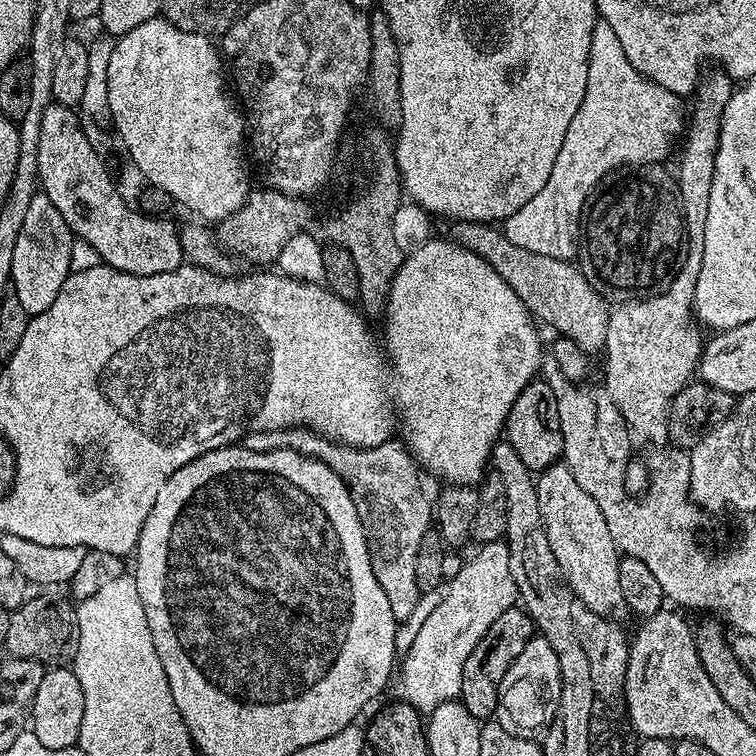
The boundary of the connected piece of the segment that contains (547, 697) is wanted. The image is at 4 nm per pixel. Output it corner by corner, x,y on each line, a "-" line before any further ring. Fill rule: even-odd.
533,635
502,678
500,698
496,705
498,722
510,734
535,737
535,732
547,729
554,718
561,690
562,674
558,674
558,657
554,655
554,649
544,636

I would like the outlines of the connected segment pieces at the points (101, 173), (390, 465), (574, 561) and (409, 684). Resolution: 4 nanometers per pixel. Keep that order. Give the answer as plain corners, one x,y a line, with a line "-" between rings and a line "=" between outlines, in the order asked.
55,102
48,105
42,114
42,134
38,138
38,170
40,171
39,187
43,195
58,206
66,226
70,226
73,237
84,240
99,254
101,261
111,268
122,270
126,274
166,274
185,263
186,257
180,241
180,228
172,225
168,218
145,216
143,212
132,208
124,201
122,193
116,189
108,168
102,157
96,153
94,145
88,141
84,128
80,125
81,117
73,109
=
279,428
269,432
250,432
244,437
242,446
246,450
255,452
294,450
294,454
302,454
306,458
314,458
322,462
322,466
330,466
330,470
334,470
334,474
342,478
342,482
350,490
354,510
358,510
358,518
366,534
366,546
370,554
370,566
374,570
374,578
378,578
378,586
382,586
382,594
386,594
386,599
390,601
390,610
394,610
394,618
398,622
408,619
421,595
418,574
414,572
415,556
418,554
422,536
428,528
433,527
434,508
430,503
430,496
424,493
424,488
420,485
421,473
407,447
399,439
393,438
373,448
351,448
348,444
340,444
337,440
328,440
324,436
319,436
308,428
=
563,462
551,464
535,481
546,539
550,541
550,550
554,550
554,558
558,558
558,566
573,597
597,616
620,618
626,612
618,584
621,557
614,538
610,538
610,526
606,526
606,518
602,518
602,510
598,510
598,502
578,486
574,474
570,474
568,465
=
504,540
481,544
472,556
446,584
440,608
432,613
428,623
419,631
418,638
408,653
402,656
404,665
399,665
398,680
404,691
403,699
412,704
421,714
429,714
440,703
456,700
460,695
462,666
470,658
470,650
478,646
482,634
506,610
517,603
516,583
510,574
510,554

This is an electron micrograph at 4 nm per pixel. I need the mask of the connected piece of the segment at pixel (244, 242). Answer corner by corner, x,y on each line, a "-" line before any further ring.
260,186
257,192
256,189
249,191
242,206
238,206
234,214
215,225
216,243
233,257
256,264
252,266
275,265
282,254
282,246
309,227
307,224
312,220
312,208
308,204
311,203
307,199
287,196
267,186

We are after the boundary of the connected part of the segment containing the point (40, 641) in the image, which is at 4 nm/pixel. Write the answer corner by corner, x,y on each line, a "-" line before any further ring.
48,596
26,599
12,612
10,631
2,642
12,658
30,658
45,666
64,666
76,655
76,617
73,605
64,600
51,600

